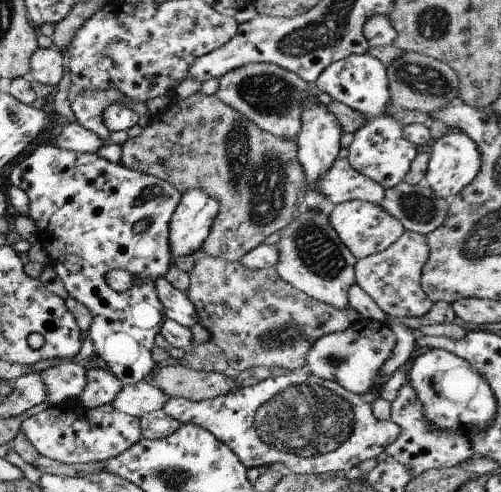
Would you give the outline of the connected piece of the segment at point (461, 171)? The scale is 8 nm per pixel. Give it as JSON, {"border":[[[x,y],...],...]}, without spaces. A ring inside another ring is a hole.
{"border":[[[457,130],[448,131],[445,135],[430,141],[429,162],[427,163],[423,183],[437,198],[450,200],[475,178],[480,166],[480,156],[475,142],[465,133]]]}

